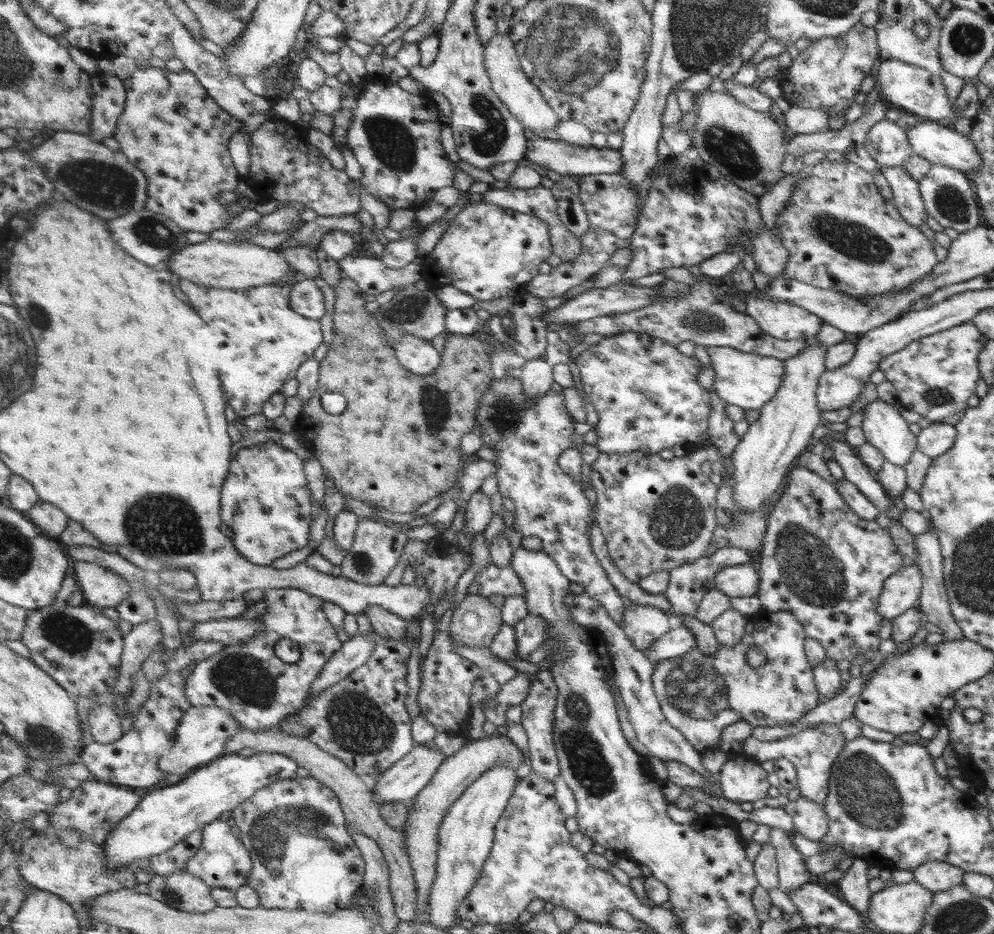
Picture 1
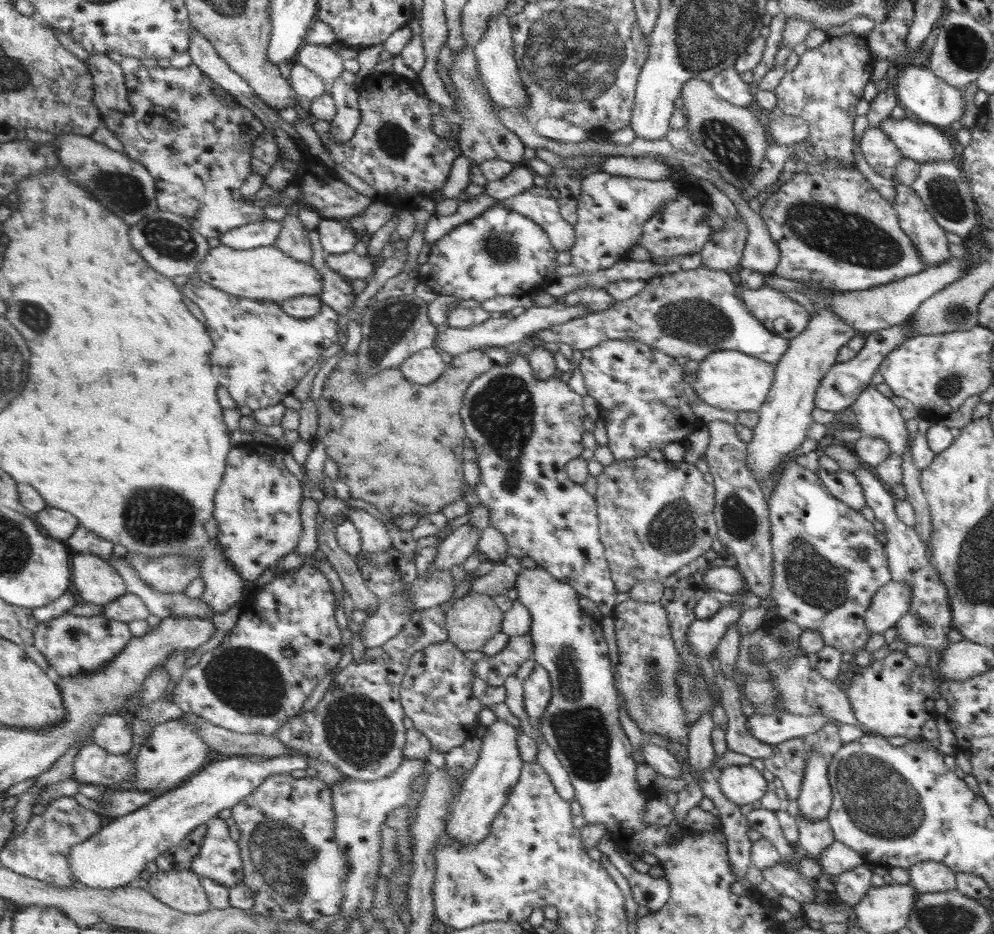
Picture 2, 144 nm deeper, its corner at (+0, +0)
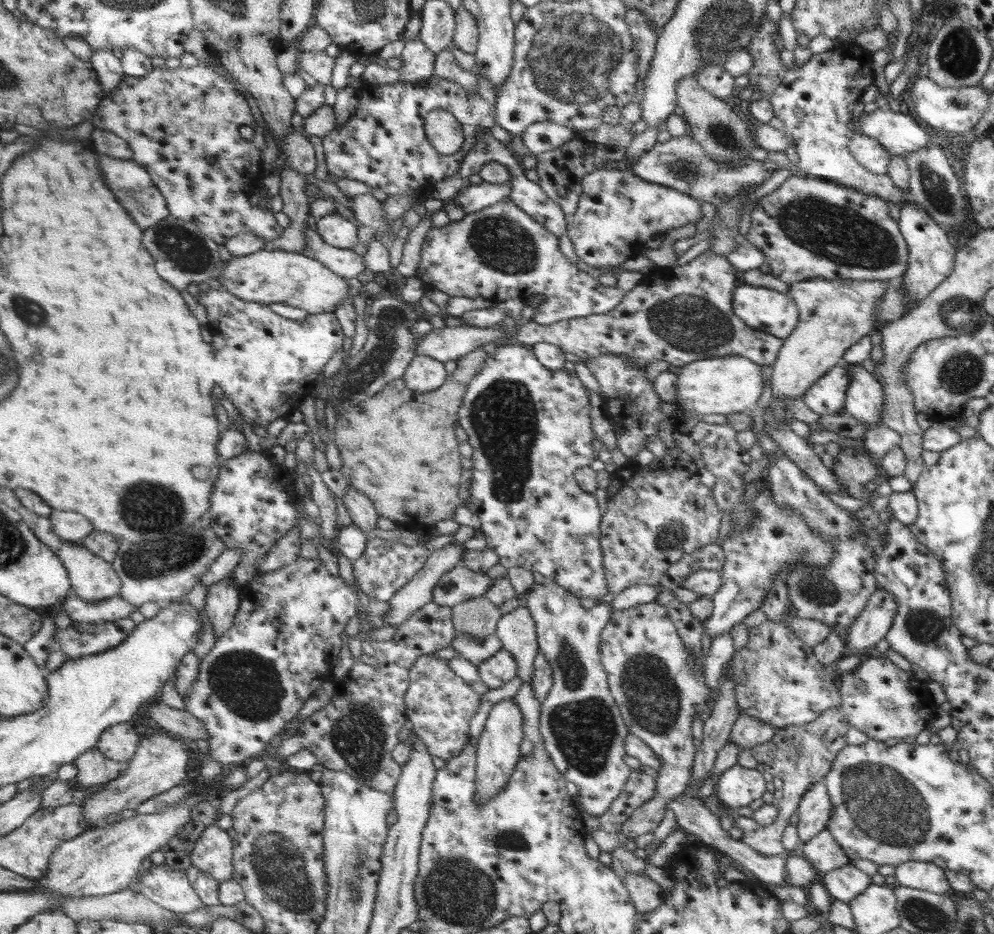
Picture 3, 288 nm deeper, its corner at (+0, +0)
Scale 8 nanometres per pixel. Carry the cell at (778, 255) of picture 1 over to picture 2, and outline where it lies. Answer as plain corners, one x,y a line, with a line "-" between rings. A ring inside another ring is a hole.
635,138
635,140
631,140
627,146
619,146
619,144
613,144
613,142
611,142
611,154
655,158
655,160
659,160
659,162
665,162
667,166
683,166
685,172
689,174
689,180
695,180
695,182
707,180
707,182
711,182
717,190
721,190
721,192
733,202
735,210
739,212
739,216
741,216
741,220
743,220
743,224
747,226
747,236
745,236
745,248
743,248
741,266
747,268
747,270
755,270
755,272
759,272
759,274
763,274
763,276
765,276
765,274
771,274
771,272
777,268
781,250
779,250
777,244
773,242
773,238
771,238
771,234
769,234
769,230
767,230
767,226
765,226
761,214
753,212
753,210
747,206
747,200
743,198
743,194
741,194
739,190
735,190
733,186
729,186
729,184
719,176
719,172
717,172
715,168
711,168
711,166
701,158
701,154
687,154
687,152
683,152
683,150
677,150
677,148
673,148
665,138
663,138
663,140
641,140
641,138

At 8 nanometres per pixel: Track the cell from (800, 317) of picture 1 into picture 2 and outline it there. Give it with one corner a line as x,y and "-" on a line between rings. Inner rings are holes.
743,290
741,300
747,312
755,316
767,332
785,340
797,338
811,320
803,306
789,300
787,294
781,294
777,290

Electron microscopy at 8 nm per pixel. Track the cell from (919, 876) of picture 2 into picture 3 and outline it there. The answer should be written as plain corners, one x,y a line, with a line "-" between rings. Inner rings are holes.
903,862
895,868
895,880
899,886
907,886
913,890
927,890
935,894
957,896
951,888
945,870
929,864
929,862

